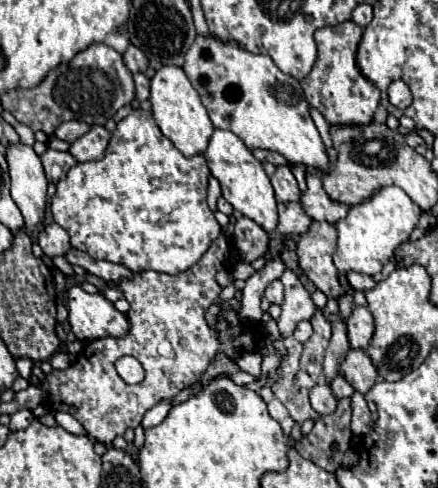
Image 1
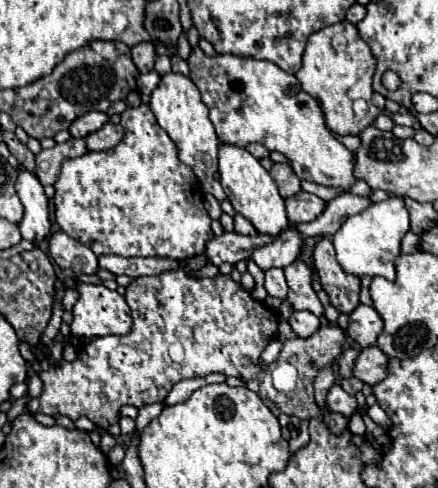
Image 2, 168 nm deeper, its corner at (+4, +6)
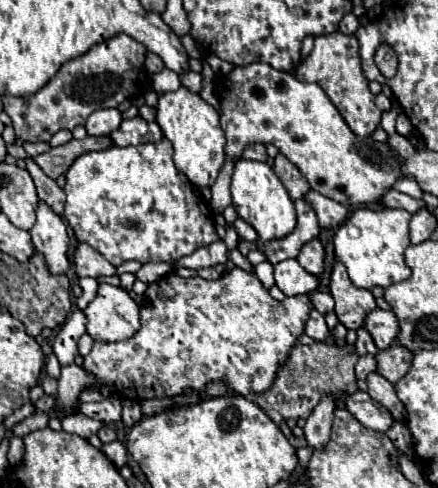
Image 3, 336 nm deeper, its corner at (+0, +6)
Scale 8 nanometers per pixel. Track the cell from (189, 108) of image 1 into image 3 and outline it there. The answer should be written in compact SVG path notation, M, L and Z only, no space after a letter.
M180 86L176 92L162 94L156 106L156 122L162 128L164 136L174 146L174 164L182 170L192 184L212 186L216 182L218 170L224 164L224 134L220 128L218 112L200 94Z

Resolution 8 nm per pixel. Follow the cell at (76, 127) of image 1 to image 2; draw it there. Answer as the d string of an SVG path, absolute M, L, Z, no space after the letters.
M90 112L90 114L84 114L82 118L78 118L78 120L74 120L72 124L70 124L70 134L74 136L74 138L86 138L88 134L92 134L92 132L96 132L96 130L100 130L104 124L108 124L108 114L104 114L104 112Z

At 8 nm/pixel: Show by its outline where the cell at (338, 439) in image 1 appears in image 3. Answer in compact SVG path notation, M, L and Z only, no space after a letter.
M368 354L368 356L362 356L356 364L356 378L358 380L366 380L366 376L374 372L374 356Z

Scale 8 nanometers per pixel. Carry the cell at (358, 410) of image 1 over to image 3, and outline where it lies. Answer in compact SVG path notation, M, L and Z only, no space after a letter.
M372 372L368 378L366 378L366 384L368 384L368 394L380 404L384 406L394 420L404 420L406 416L406 410L402 406L402 402L396 398L394 394L394 386L390 382L386 382L386 378L382 378L380 374Z

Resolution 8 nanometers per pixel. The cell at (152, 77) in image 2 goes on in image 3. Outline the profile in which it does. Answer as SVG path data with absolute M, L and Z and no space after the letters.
M164 68L162 72L158 72L158 74L152 76L152 88L154 88L158 94L174 92L174 90L178 90L178 86L180 86L178 74L172 72L172 70L168 70L168 68Z

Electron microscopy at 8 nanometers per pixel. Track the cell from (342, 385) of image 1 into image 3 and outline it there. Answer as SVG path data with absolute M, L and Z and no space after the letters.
M364 328L358 330L358 338L356 338L354 348L356 348L356 354L358 354L358 356L366 356L366 354L376 354L376 352L378 352L378 348L374 346L370 334L368 334Z

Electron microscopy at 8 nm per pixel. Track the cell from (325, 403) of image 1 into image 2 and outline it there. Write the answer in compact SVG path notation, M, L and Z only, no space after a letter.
M334 384L334 386L330 388L328 398L326 398L326 408L332 410L332 412L342 414L342 416L346 416L346 418L352 418L356 412L360 412L360 414L366 412L366 408L360 408L358 402L356 402L356 398L350 396L350 394L346 394L346 392L342 390L342 386L338 386L338 384Z

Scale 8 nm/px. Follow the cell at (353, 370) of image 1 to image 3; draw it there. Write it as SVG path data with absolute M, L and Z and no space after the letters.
M392 342L390 348L376 354L376 372L394 384L410 368L410 358L412 358L412 352Z

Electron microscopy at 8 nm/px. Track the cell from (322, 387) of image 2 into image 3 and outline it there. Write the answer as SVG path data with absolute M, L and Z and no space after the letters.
M324 394L322 400L318 402L318 406L314 408L314 412L310 414L310 418L306 420L304 436L306 436L306 442L312 448L326 446L326 442L330 438L332 420L334 420L334 408L336 408L334 396L332 394Z

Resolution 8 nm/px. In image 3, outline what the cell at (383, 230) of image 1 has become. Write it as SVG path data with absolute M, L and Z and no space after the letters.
M358 208L334 234L336 258L349 270L358 288L372 286L392 286L410 278L410 268L404 264L404 250L410 246L408 238L410 214L406 210L376 210L376 208Z

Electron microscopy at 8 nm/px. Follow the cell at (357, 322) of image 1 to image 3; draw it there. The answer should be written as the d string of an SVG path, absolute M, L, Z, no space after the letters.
M372 310L366 314L364 328L370 332L378 350L386 350L398 334L398 318L390 310Z

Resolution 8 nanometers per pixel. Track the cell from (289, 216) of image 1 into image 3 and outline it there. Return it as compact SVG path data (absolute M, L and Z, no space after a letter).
M310 190L310 192L304 196L304 200L306 200L306 202L312 206L312 210L316 212L318 222L320 222L322 228L338 226L338 224L344 222L346 216L348 216L348 208L346 208L346 206L342 206L342 204L338 204L338 202L330 200L330 198L322 196L322 194L318 194L318 192L314 192L314 190Z

